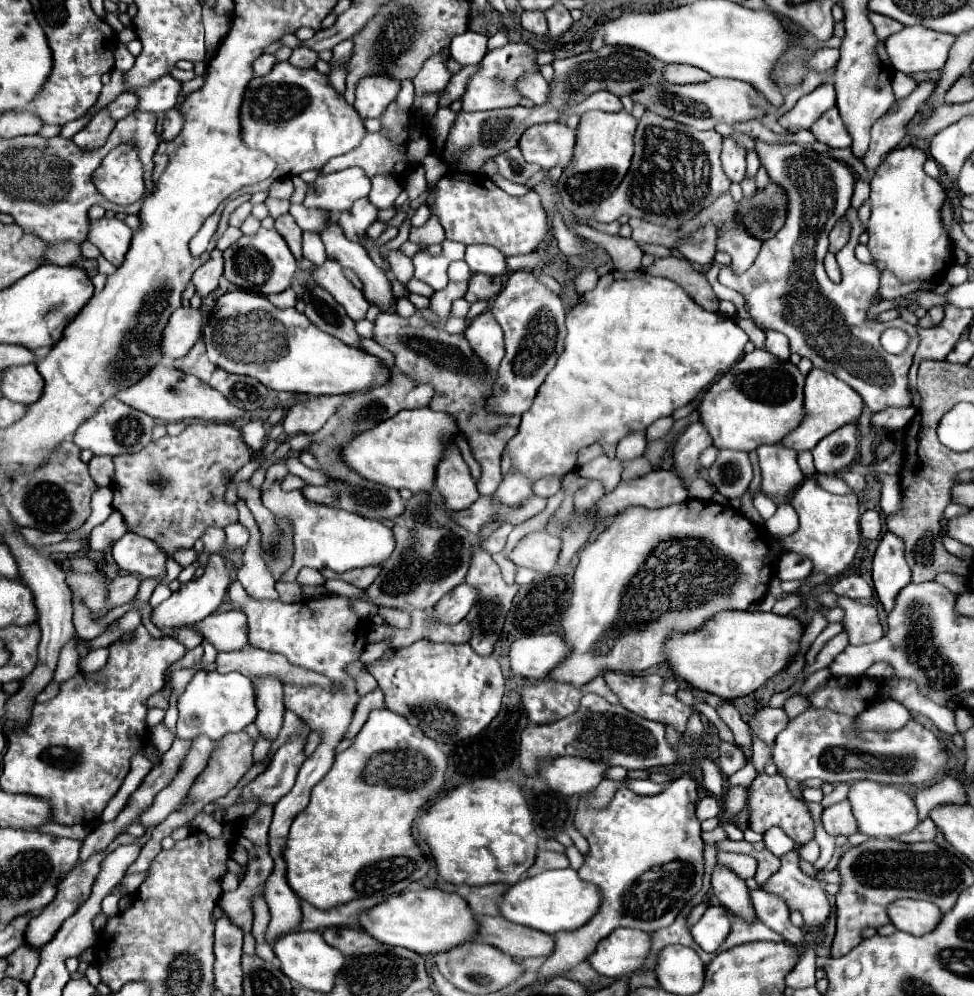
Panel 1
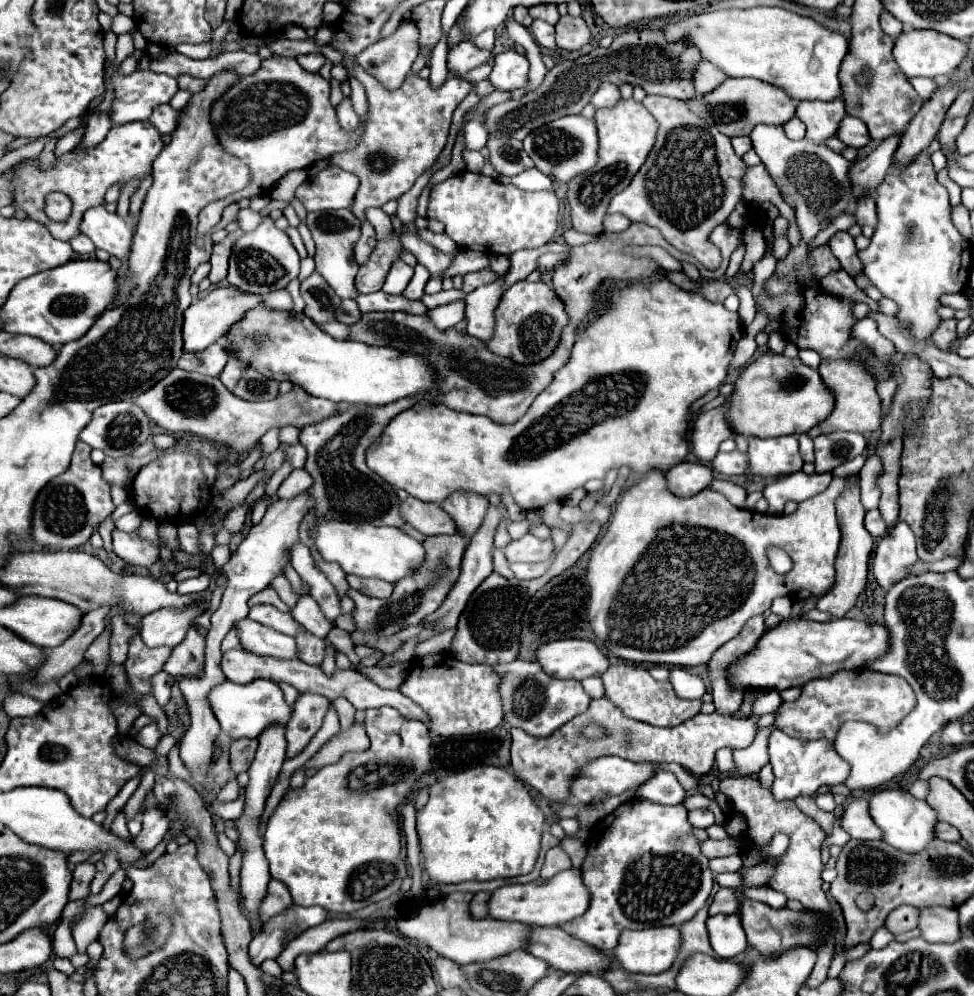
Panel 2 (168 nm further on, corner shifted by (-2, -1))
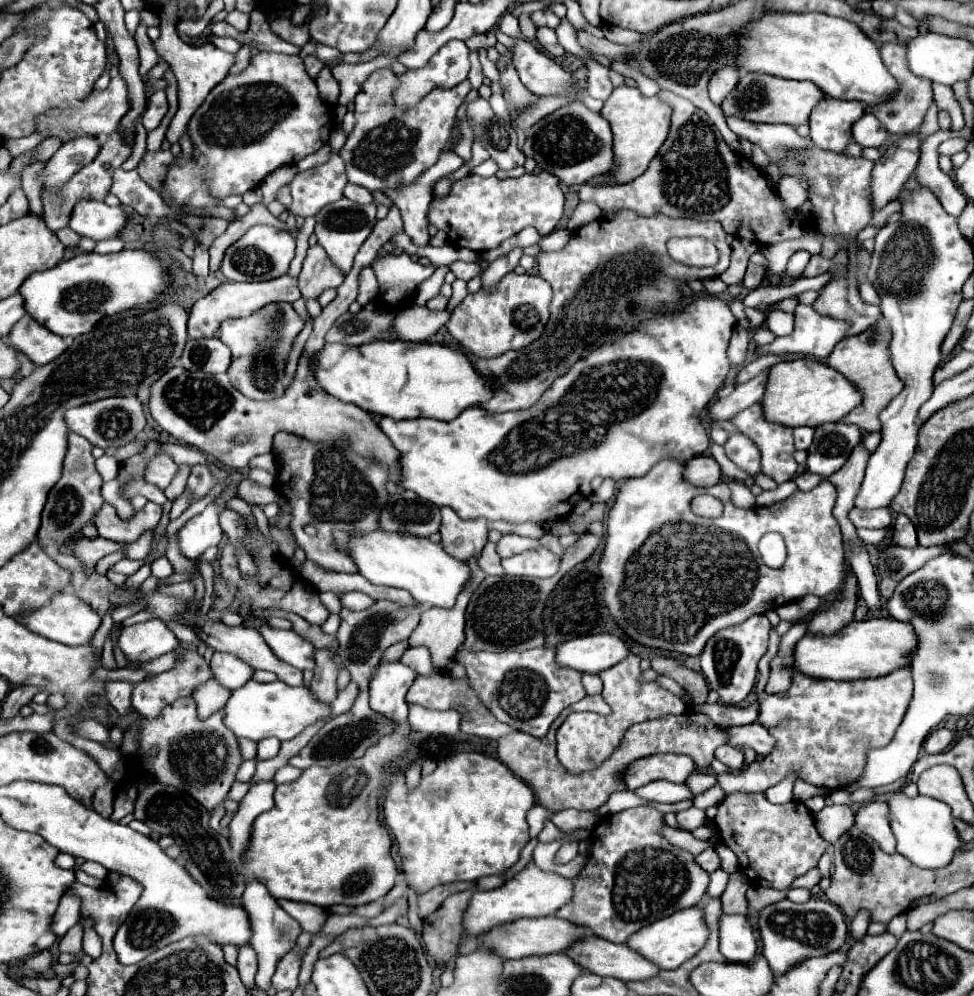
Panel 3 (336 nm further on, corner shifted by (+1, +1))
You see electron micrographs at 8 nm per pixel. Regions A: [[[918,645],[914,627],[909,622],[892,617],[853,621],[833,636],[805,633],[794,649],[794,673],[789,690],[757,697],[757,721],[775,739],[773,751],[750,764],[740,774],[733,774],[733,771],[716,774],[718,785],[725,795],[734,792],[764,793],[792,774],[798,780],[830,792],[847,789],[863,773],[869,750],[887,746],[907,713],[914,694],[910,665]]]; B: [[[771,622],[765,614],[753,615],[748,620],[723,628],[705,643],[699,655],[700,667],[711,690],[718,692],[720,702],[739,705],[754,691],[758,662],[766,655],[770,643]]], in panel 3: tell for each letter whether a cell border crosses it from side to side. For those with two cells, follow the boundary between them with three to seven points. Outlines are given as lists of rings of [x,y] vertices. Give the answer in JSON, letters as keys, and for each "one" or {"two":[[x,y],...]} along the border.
{"A":{"two":[[909,667],[899,667],[879,677],[847,680],[815,677],[798,670],[794,671]]},"B":"one"}

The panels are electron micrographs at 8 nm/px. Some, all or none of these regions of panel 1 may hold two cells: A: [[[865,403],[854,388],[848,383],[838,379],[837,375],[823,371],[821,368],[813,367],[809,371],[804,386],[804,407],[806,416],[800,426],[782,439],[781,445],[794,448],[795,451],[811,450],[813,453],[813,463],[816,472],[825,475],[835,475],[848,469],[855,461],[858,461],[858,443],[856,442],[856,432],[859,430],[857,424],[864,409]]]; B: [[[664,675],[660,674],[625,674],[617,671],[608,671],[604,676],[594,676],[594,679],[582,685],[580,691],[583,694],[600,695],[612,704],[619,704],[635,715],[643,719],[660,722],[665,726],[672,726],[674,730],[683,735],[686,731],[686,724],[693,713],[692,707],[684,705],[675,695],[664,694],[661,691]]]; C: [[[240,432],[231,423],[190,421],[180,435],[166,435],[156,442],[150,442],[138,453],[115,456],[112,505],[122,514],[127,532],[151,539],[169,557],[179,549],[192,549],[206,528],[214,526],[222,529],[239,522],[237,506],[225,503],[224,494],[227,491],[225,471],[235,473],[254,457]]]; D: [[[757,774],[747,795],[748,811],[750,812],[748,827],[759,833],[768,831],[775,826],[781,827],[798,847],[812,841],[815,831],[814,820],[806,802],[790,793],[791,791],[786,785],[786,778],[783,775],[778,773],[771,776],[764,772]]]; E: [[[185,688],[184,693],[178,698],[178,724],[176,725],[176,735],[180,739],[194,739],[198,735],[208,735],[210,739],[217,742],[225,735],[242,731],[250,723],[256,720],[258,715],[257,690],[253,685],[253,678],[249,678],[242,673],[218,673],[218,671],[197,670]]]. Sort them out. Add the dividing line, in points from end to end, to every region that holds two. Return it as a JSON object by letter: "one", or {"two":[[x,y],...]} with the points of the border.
{"A":{"two":[[856,424],[846,423],[840,426],[824,436],[810,449]]},"B":{"two":[[603,676],[605,685],[615,695],[619,703]]},"C":"one","D":"one","E":"one"}

